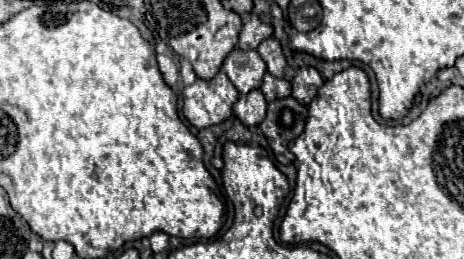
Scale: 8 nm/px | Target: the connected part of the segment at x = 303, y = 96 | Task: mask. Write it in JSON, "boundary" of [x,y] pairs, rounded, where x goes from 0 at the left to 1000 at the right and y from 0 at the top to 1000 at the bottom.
{"boundary":[[[647,259],[638,266],[638,290],[629,297],[629,375],[647,390],[651,405],[664,405],[690,328],[698,320],[694,290],[677,259]]]}

